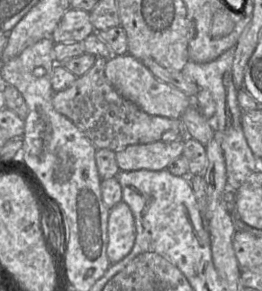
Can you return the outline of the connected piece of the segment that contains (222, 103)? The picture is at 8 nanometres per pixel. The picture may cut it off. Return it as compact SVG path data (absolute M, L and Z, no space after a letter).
M234 47L208 63L197 63L188 60L181 71L200 88L205 88L211 93L216 106L215 123L217 119L218 127L224 132L228 102L223 77L225 72L232 70L233 61Z

